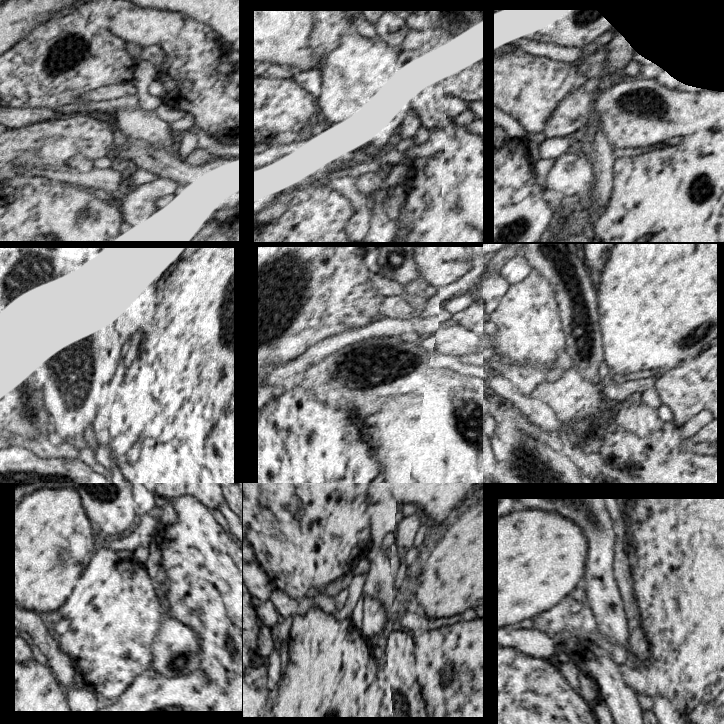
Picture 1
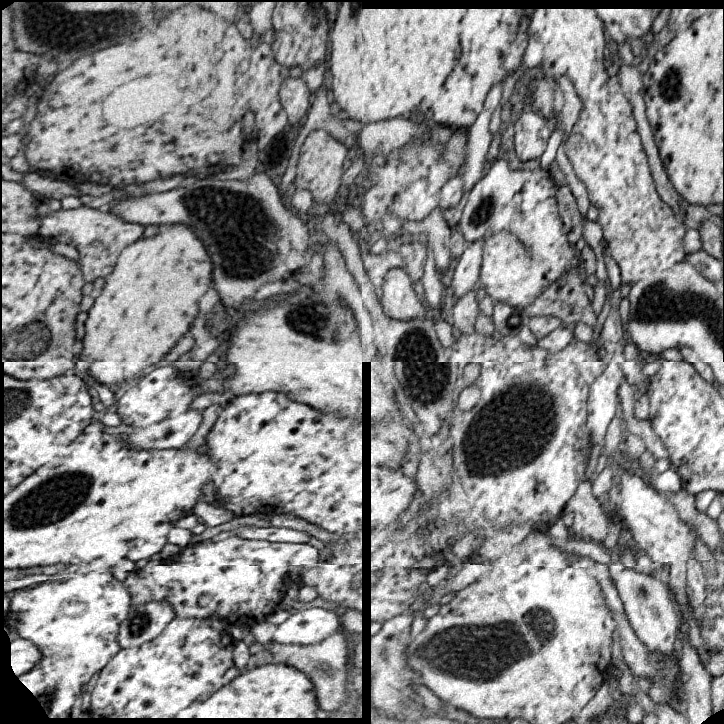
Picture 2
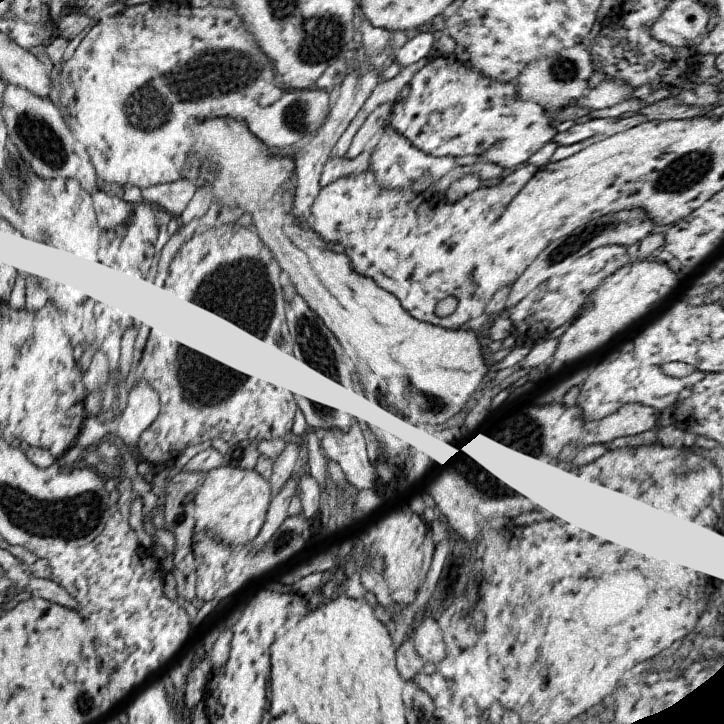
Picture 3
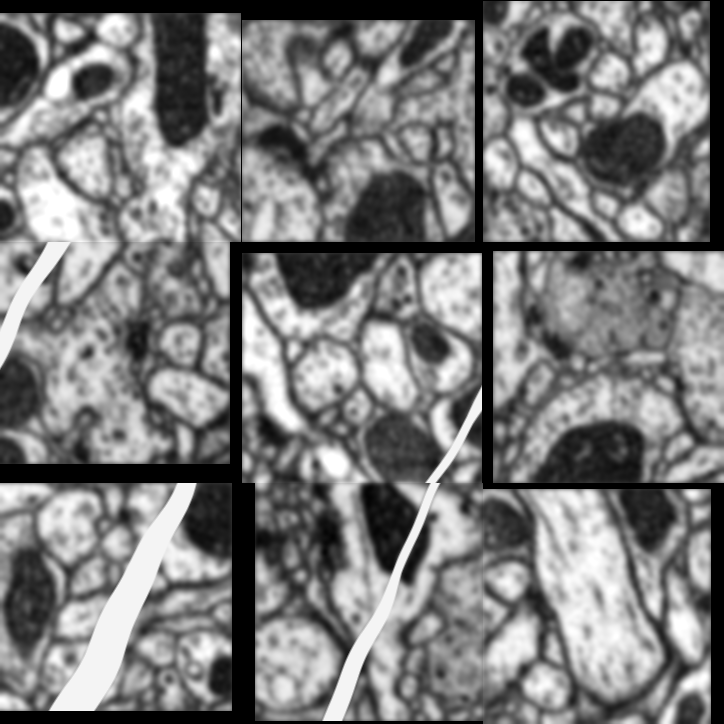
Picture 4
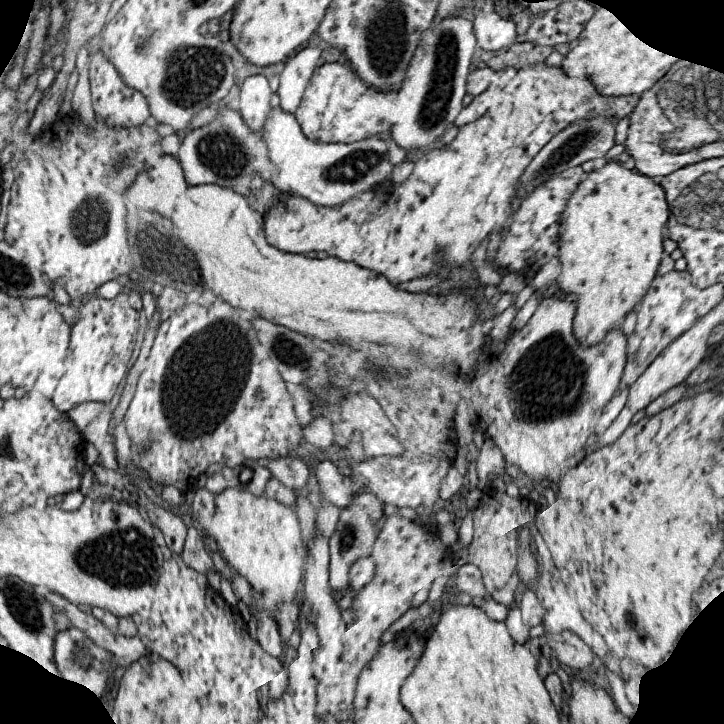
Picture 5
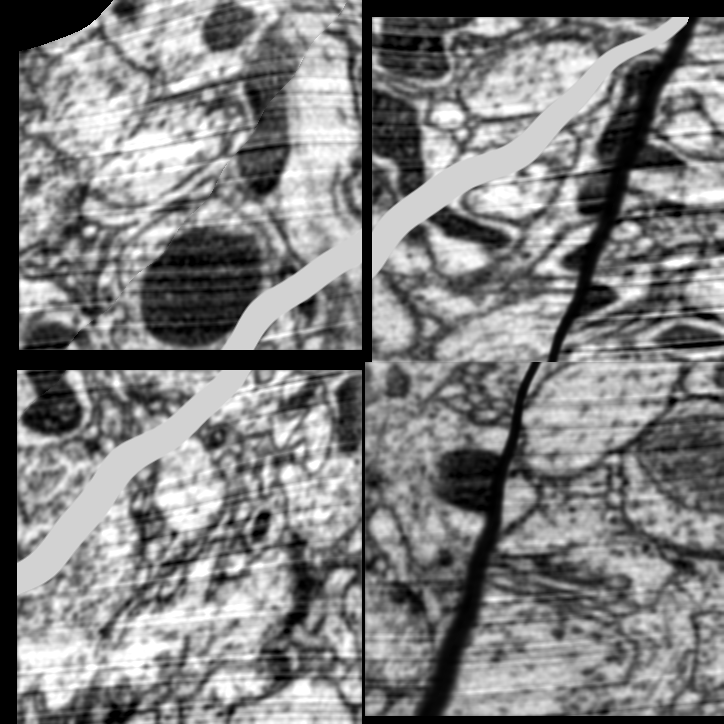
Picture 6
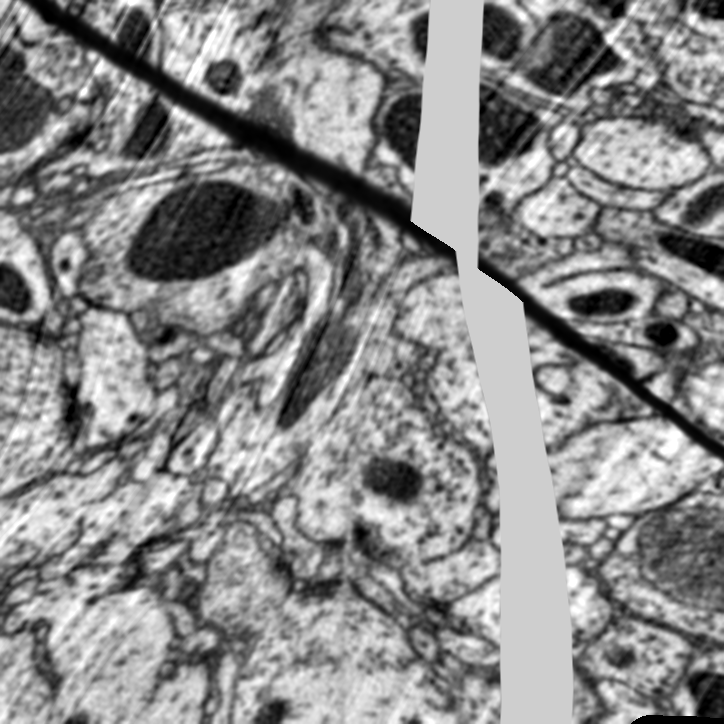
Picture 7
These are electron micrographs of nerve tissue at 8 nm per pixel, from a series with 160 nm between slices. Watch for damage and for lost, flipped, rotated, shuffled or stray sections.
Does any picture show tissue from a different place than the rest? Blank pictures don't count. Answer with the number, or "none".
4

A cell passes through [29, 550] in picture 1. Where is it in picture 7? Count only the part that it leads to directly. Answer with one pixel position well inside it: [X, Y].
[645, 155]

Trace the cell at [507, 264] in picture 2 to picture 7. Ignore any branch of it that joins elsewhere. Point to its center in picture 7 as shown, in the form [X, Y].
[116, 393]

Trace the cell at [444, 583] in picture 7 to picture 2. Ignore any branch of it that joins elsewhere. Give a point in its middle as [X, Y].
[98, 237]

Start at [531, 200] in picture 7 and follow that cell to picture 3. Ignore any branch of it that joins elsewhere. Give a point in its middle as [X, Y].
[444, 104]

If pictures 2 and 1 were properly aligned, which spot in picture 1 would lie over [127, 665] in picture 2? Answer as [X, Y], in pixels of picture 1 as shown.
[143, 659]

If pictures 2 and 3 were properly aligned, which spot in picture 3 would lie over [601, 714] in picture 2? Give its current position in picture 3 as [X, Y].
[79, 15]

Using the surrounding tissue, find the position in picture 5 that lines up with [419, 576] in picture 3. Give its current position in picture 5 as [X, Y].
[509, 545]

